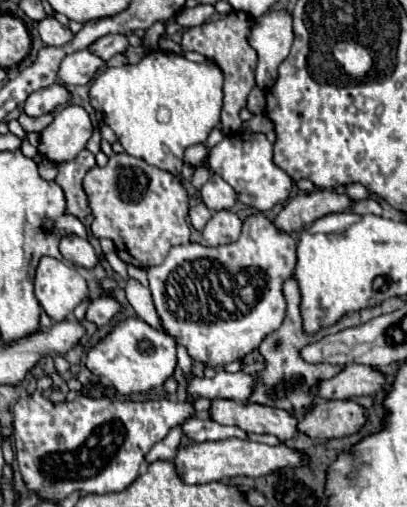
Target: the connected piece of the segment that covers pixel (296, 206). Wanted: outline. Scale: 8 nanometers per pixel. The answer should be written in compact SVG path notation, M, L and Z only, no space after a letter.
M334 191L302 193L286 203L286 207L274 219L274 225L282 233L290 235L292 231L302 231L308 223L314 223L328 213L348 211L350 203L352 201L346 195L338 195Z

